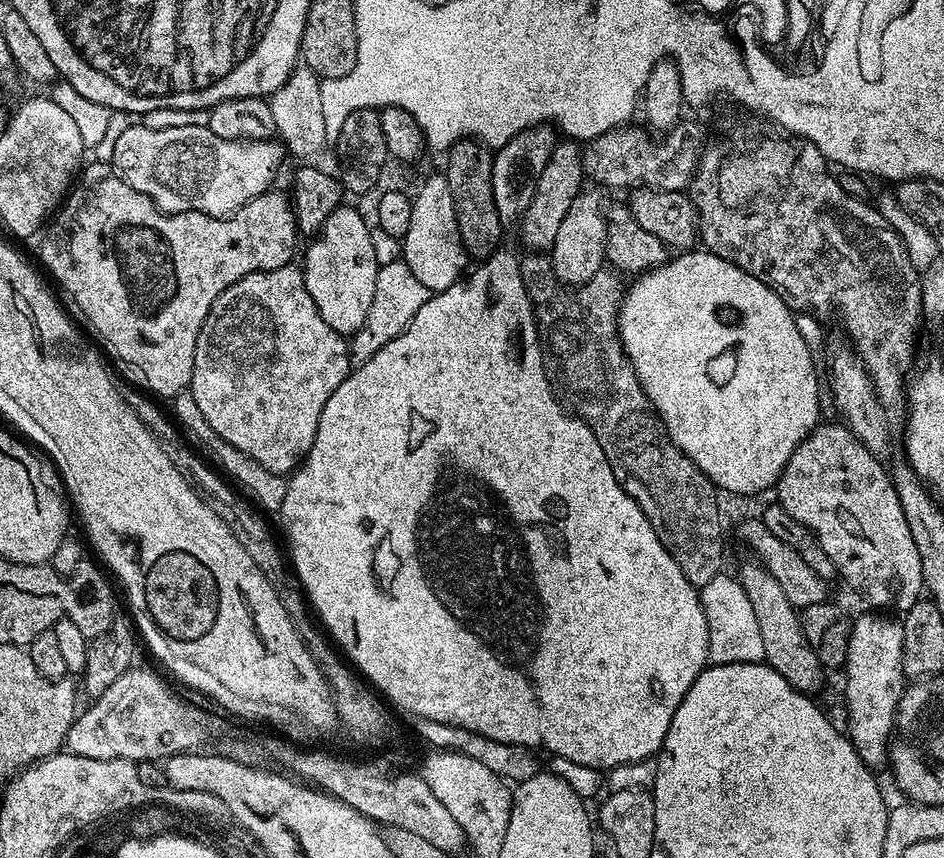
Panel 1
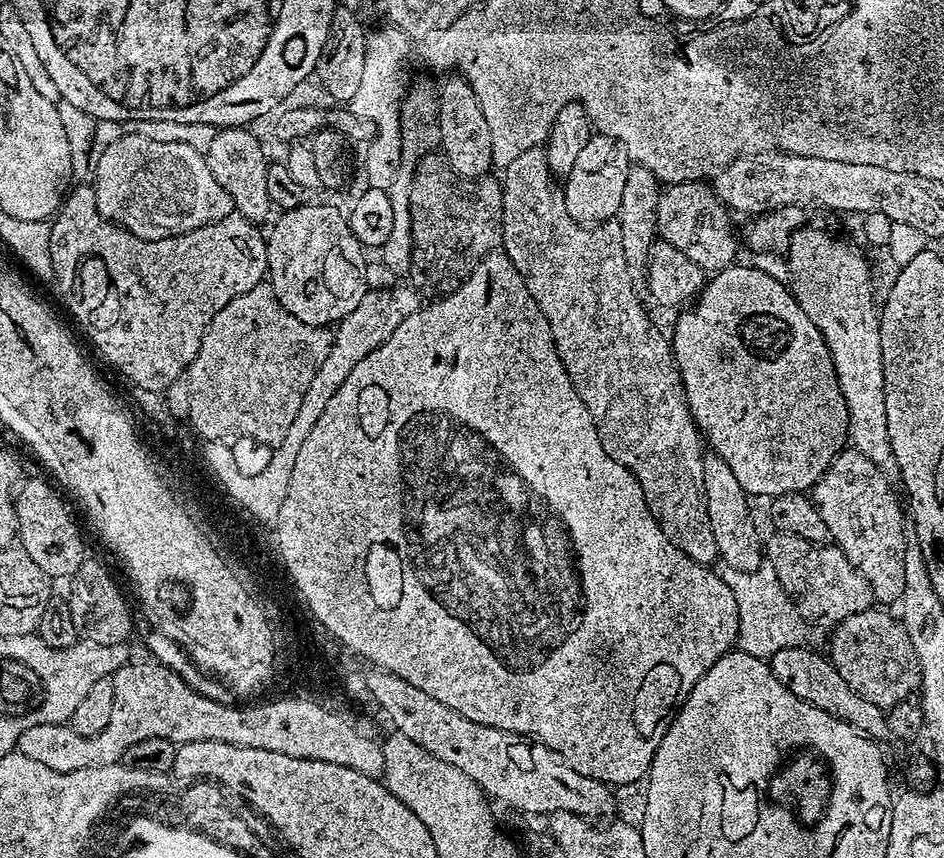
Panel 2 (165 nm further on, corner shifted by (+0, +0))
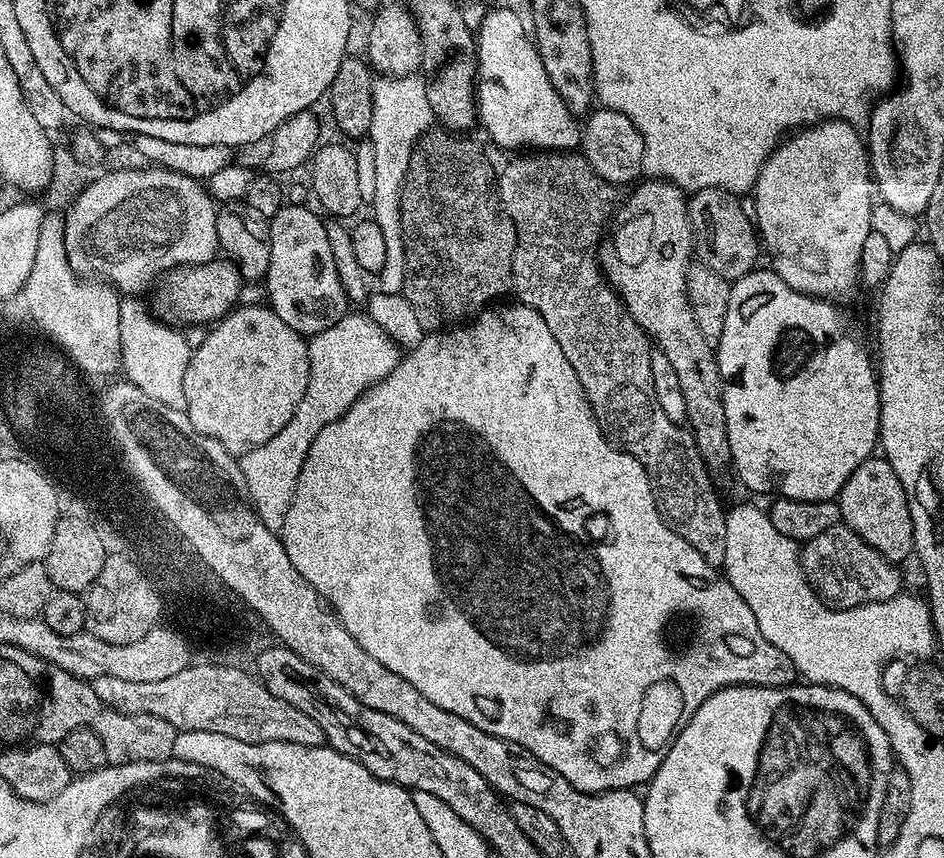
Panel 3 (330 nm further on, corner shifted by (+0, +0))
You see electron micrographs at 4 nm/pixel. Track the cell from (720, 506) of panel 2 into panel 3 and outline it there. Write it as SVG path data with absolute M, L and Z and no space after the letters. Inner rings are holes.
M655 178L644 183L648 184L637 183L631 189L633 192L629 194L624 209L622 209L623 204L619 209L620 225L612 236L612 252L616 255L616 261L609 268L607 265L606 272L628 315L634 318L639 328L644 329L658 351L670 361L670 366L674 366L674 371L678 374L678 383L682 385L682 395L686 398L687 427L702 454L704 465L708 467L710 473L718 474L732 463L724 409L724 380L720 376L720 367L716 361L713 345L708 344L706 338L702 338L702 330L698 330L698 322L694 322L692 304L688 301L686 278L688 265L694 260L694 241L688 217L686 193L676 184Z

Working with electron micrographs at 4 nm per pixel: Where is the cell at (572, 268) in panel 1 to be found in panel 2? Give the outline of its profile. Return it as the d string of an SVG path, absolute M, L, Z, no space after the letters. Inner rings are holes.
M599 134L592 135L562 186L570 216L585 226L602 224L619 217L622 194L626 194L626 178L632 167L634 161L617 140Z

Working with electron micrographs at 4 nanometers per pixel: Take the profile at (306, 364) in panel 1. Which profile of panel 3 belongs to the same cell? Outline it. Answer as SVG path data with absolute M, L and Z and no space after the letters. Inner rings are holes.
M252 304L249 308L243 308L243 306L237 306L232 309L231 312L228 313L227 316L224 317L223 320L219 321L211 329L212 333L209 334L208 337L205 338L204 341L201 342L200 345L195 345L194 351L191 353L189 358L189 365L186 366L186 374L185 374L185 394L186 394L186 406L187 406L187 414L190 418L190 422L194 426L194 430L198 430L202 434L206 434L210 438L214 438L218 442L222 442L222 446L226 446L226 450L233 454L243 454L248 452L251 448L257 448L258 446L262 446L266 442L270 442L270 438L274 438L274 434L278 434L278 430L282 430L282 426L286 426L286 422L290 422L290 418L294 414L294 410L298 410L298 402L302 402L302 394L306 394L306 382L308 381L308 375L310 374L310 362L308 361L308 340L305 337L301 336L299 332L295 332L294 330L290 330L290 326L286 326L286 322L282 322L282 318L278 318L278 314L274 314L272 312L271 307L263 306L264 308L259 308L258 305Z

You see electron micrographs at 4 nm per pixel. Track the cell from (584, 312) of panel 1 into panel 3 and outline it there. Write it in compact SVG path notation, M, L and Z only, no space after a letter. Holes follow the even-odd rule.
M536 150L531 154L517 156L520 157L517 160L510 161L501 172L500 169L498 172L498 199L516 227L516 245L514 246L514 262L512 263L512 283L515 295L520 295L517 296L519 303L529 304L531 308L537 308L542 314L546 326L550 326L550 334L554 334L554 338L558 341L558 346L562 346L562 354L566 354L570 366L574 366L574 374L578 374L578 382L582 382L582 390L590 402L592 412L596 415L596 421L604 435L608 437L615 447L621 448L623 452L629 452L631 456L638 458L638 462L642 462L642 470L646 470L646 474L652 483L652 493L656 499L657 506L660 508L660 515L671 524L679 536L686 538L686 542L690 542L690 546L694 546L694 550L698 550L698 554L702 554L702 558L706 558L709 566L723 569L724 559L726 558L726 508L720 505L720 496L716 493L715 486L712 485L713 475L709 472L708 467L704 465L704 459L694 442L691 431L684 424L675 424L673 420L666 418L666 414L662 411L662 406L658 406L658 398L654 398L654 378L650 374L650 358L654 351L653 345L650 343L644 329L639 328L634 322L634 318L628 315L616 289L606 279L605 273L602 271L602 264L600 268L599 262L596 261L596 247L599 246L600 235L604 232L603 224L611 216L613 219L614 209L617 207L617 185L602 179L592 169L588 159L576 150Z

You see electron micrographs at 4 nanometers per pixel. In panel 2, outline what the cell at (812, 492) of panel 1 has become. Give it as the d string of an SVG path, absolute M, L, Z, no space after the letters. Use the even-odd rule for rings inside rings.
M846 448L837 453L822 478L810 490L812 501L822 514L822 522L826 522L828 527L831 543L843 550L846 558L850 558L850 562L860 571L862 578L866 578L872 591L873 601L884 606L895 605L902 598L902 590L906 590L906 554L904 553L906 512L902 507L901 497L899 495L896 497L892 493L892 488L893 485L880 473L878 466L870 462L870 458L866 458L856 449Z

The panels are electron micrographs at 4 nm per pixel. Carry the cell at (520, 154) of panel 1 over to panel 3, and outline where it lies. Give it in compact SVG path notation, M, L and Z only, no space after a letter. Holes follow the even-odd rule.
M500 302L477 312L474 318L459 326L424 334L421 340L410 348L407 355L396 363L394 370L386 374L386 378L382 378L377 384L371 384L357 398L354 406L346 410L346 414L330 422L326 430L318 433L318 438L310 442L306 462L302 462L302 470L298 474L298 486L290 502L290 510L286 514L282 533L284 549L290 562L294 562L294 570L298 570L298 574L302 574L306 582L310 582L313 590L324 597L328 607L342 622L342 626L346 626L350 638L354 638L354 642L358 642L358 646L362 646L366 654L378 658L378 662L382 662L386 670L394 670L398 678L406 678L406 682L410 682L414 690L418 690L418 694L426 694L426 698L430 698L434 706L442 706L442 710L450 710L450 714L458 714L458 718L466 718L466 722L474 722L474 726L478 726L478 730L486 730L486 734L494 734L498 738L522 746L527 752L534 754L534 758L550 766L550 770L558 770L558 774L562 774L562 778L566 778L566 782L570 782L570 786L578 790L583 792L613 792L619 788L632 790L637 787L635 784L644 786L652 779L662 758L668 753L669 744L677 739L680 729L695 717L698 706L702 706L702 702L706 702L710 694L714 694L719 688L732 688L735 684L752 684L756 688L786 688L797 683L798 673L794 662L790 662L790 658L786 658L786 654L782 654L778 646L762 638L762 630L758 630L758 622L754 619L750 606L746 606L742 594L738 594L738 590L730 586L723 571L709 566L706 558L702 558L702 554L698 554L698 550L694 550L694 546L690 546L686 538L679 536L671 524L660 515L660 508L652 493L652 483L646 470L642 470L642 462L638 462L638 458L634 458L629 452L623 452L621 448L613 446L604 435L582 390L582 382L578 382L578 374L574 374L574 366L570 366L566 354L562 354L562 346L558 346L554 334L550 334L550 326L546 326L542 314L537 308L531 308L529 304L504 303L508 302Z

